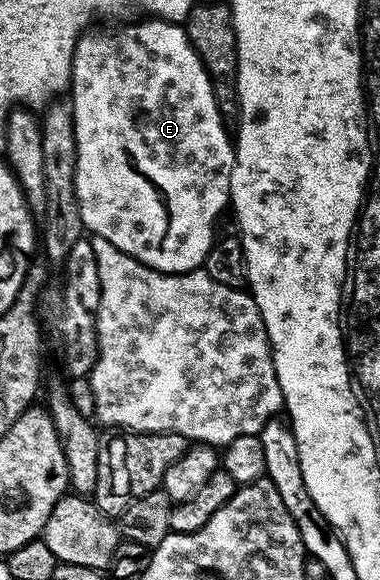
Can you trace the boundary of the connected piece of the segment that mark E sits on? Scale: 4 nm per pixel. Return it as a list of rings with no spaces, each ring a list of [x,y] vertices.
[[[143,17],[138,21],[116,27],[119,27],[116,31],[95,31],[96,29],[84,31],[73,53],[69,102],[73,109],[77,137],[75,192],[77,209],[81,209],[81,221],[94,238],[104,239],[117,245],[121,253],[129,253],[129,257],[141,261],[146,267],[152,267],[154,271],[162,271],[164,275],[183,275],[187,271],[200,270],[206,264],[211,247],[217,242],[215,218],[223,210],[225,212],[228,210],[231,201],[231,171],[235,168],[232,136],[227,136],[227,131],[223,128],[225,120],[219,113],[215,91],[211,87],[211,78],[207,76],[203,63],[191,47],[186,30],[180,24],[168,23],[165,19]]]

